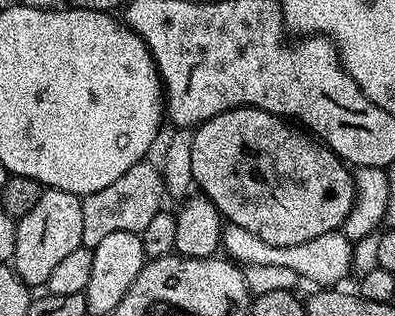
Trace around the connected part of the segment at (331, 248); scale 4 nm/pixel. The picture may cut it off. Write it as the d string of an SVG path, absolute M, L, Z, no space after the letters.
M225 223L221 247L225 255L239 265L284 266L295 270L303 281L310 281L320 288L339 285L340 280L349 277L352 269L353 241L347 239L341 231L325 233L298 245L278 246L268 244L255 233L248 232L246 228Z

